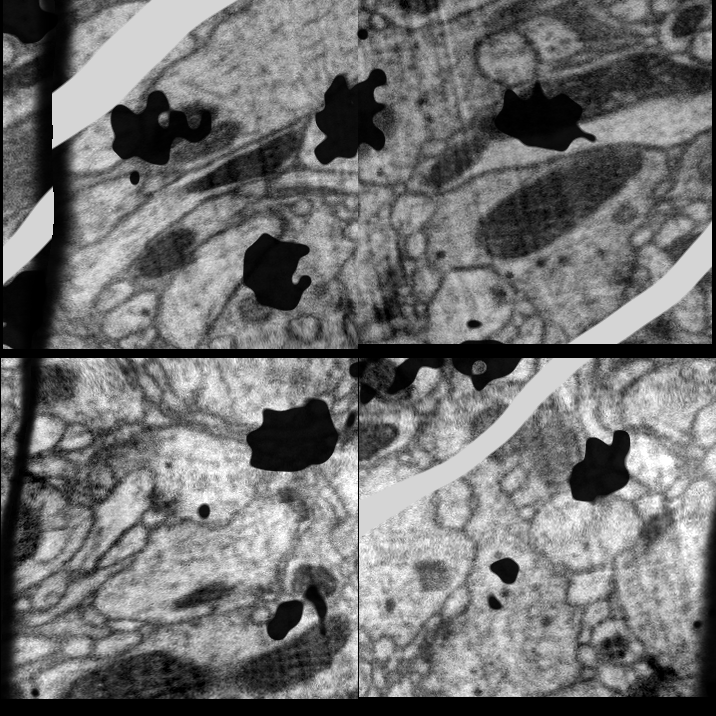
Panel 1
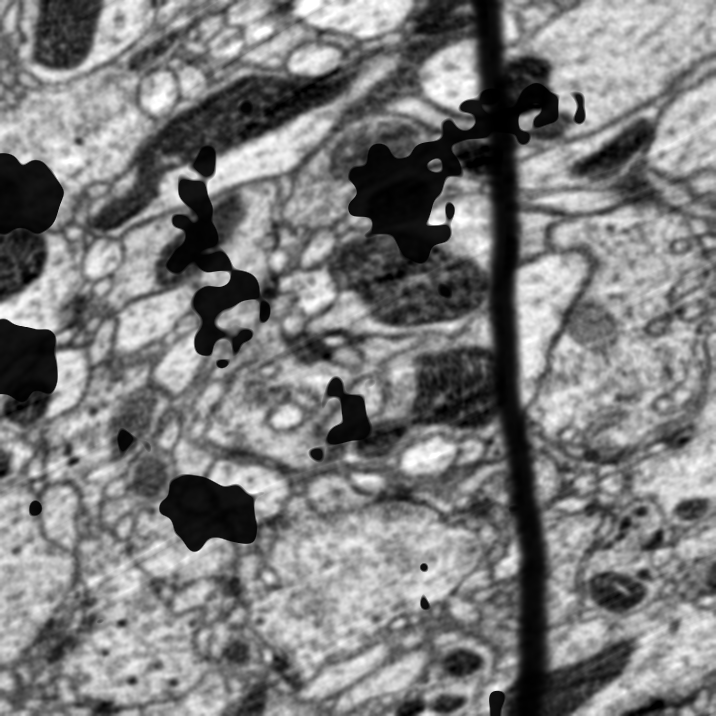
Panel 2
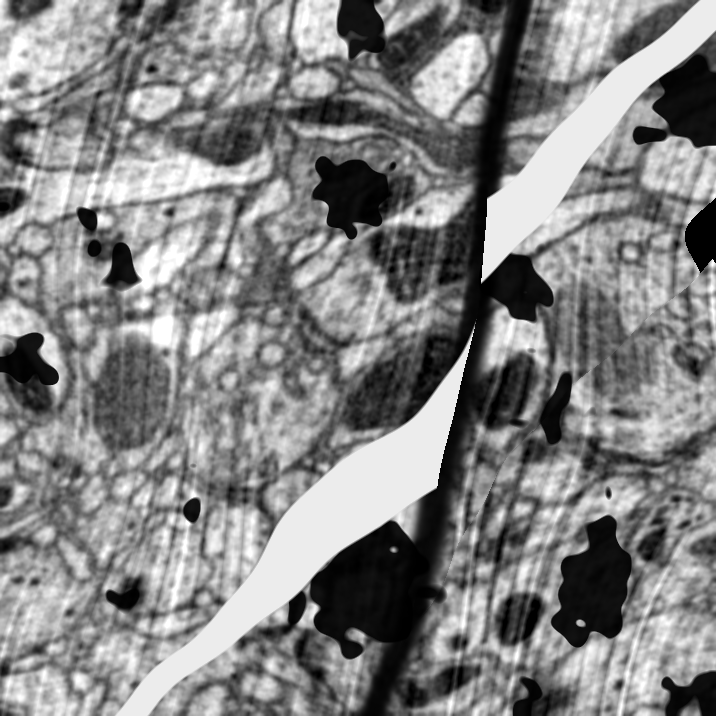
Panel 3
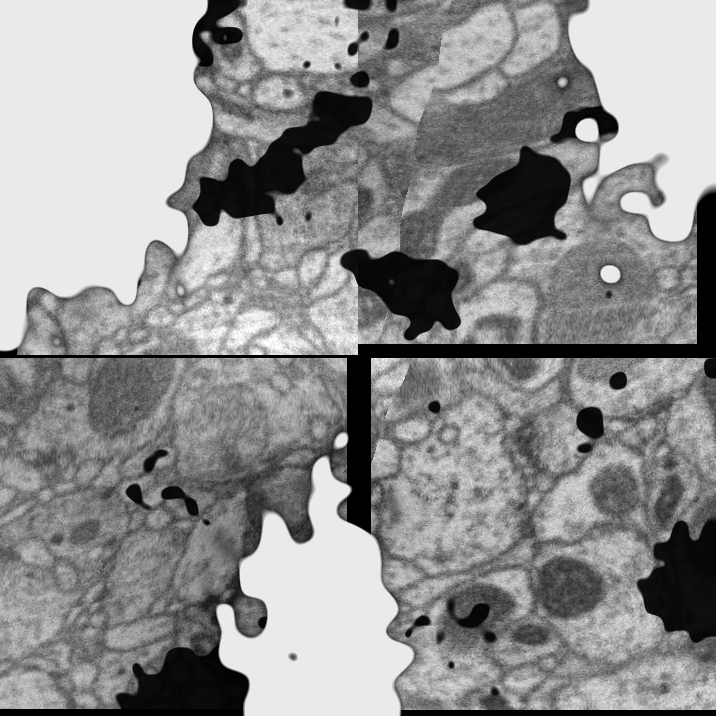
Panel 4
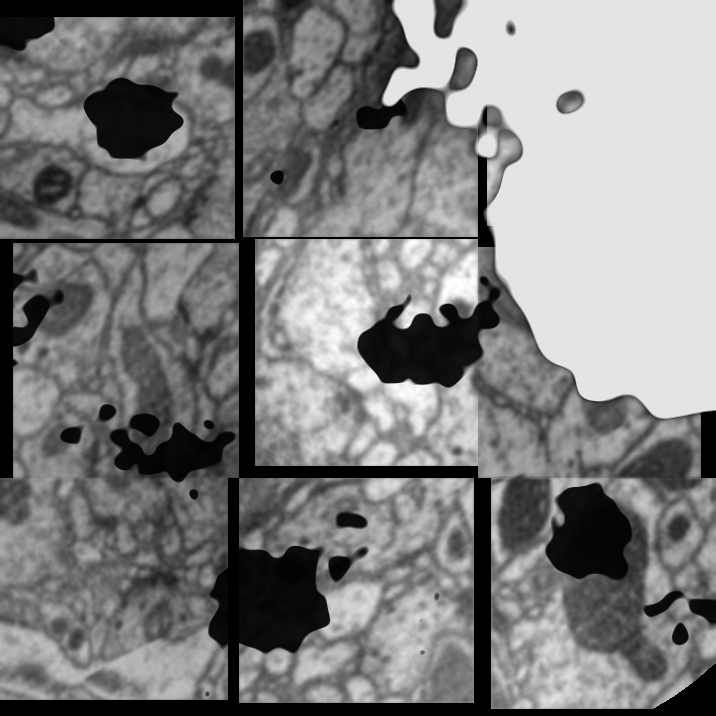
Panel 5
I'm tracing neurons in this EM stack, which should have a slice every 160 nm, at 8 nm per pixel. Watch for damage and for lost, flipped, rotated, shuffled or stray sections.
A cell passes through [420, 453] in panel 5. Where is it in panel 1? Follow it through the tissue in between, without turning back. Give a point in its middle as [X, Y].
[37, 436]

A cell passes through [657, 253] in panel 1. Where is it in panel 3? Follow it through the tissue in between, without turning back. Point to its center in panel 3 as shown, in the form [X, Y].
[325, 262]

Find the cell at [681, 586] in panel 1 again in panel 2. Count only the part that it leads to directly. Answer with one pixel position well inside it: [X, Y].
[346, 578]

